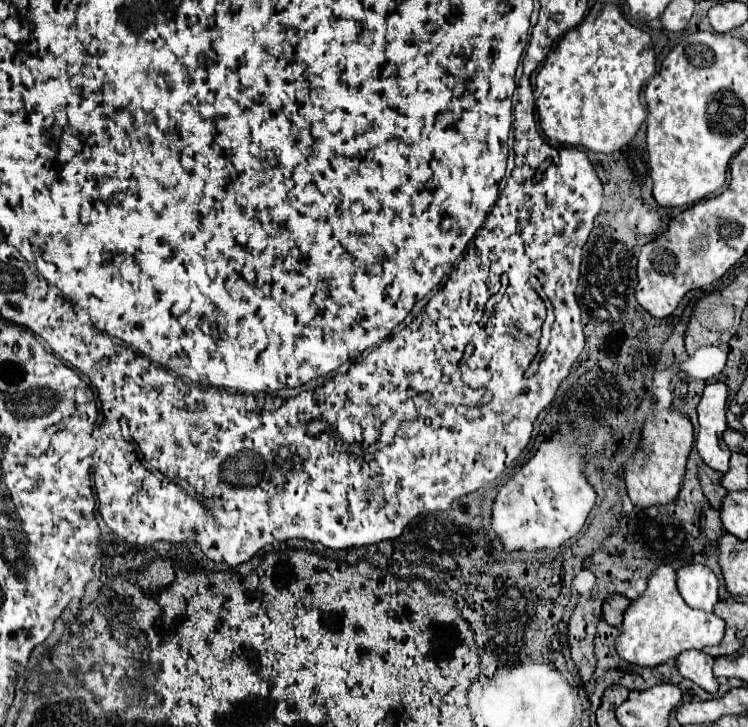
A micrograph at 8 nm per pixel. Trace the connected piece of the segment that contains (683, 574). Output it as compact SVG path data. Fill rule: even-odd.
M686 564L680 570L676 570L676 588L680 596L686 600L686 604L692 608L712 612L712 606L718 602L718 578L704 564Z

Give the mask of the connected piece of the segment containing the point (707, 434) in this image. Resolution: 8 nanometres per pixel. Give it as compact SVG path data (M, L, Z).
M712 382L704 388L702 400L698 404L700 428L696 436L696 448L704 464L722 474L726 472L732 454L728 448L720 448L720 438L728 428L726 402L728 402L728 388L724 382Z

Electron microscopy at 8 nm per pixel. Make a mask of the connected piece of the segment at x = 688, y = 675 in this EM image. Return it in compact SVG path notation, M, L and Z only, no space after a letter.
M686 650L676 656L676 668L682 678L692 680L706 692L718 692L718 682L712 674L712 664L714 658L700 652L700 650Z

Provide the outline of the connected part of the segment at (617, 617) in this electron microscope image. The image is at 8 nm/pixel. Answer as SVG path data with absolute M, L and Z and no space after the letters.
M618 594L610 596L610 598L604 602L604 606L602 606L602 610L604 610L604 620L606 620L610 626L620 626L620 624L622 624L622 614L624 614L624 610L626 610L628 604L630 604L630 600L628 600L626 596L618 596Z

